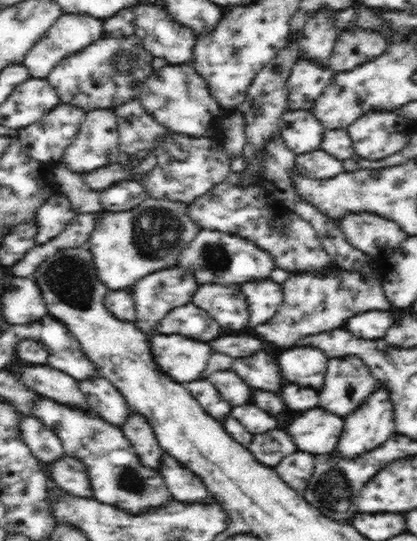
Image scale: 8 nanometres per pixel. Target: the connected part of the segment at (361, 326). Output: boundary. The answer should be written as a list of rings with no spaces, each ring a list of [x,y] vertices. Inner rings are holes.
[[[376,309],[352,315],[345,324],[348,332],[366,340],[383,338],[387,330],[394,324],[392,310],[379,311]]]

